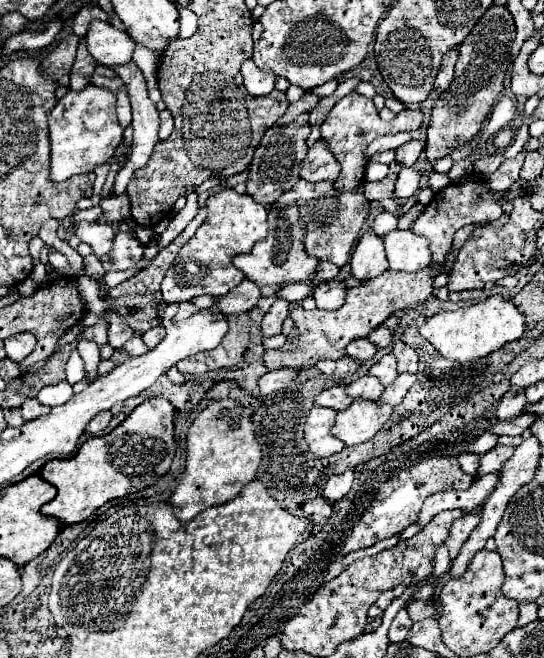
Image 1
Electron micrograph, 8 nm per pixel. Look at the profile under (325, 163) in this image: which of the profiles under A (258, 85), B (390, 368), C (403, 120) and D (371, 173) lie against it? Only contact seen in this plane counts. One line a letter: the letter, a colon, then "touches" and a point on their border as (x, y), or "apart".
A: apart
B: apart
C: touches (334, 157)
D: apart

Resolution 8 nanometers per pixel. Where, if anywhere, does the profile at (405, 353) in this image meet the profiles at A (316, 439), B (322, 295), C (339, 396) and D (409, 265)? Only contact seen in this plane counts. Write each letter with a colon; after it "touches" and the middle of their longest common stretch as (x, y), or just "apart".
A: apart
B: apart
C: apart
D: apart

